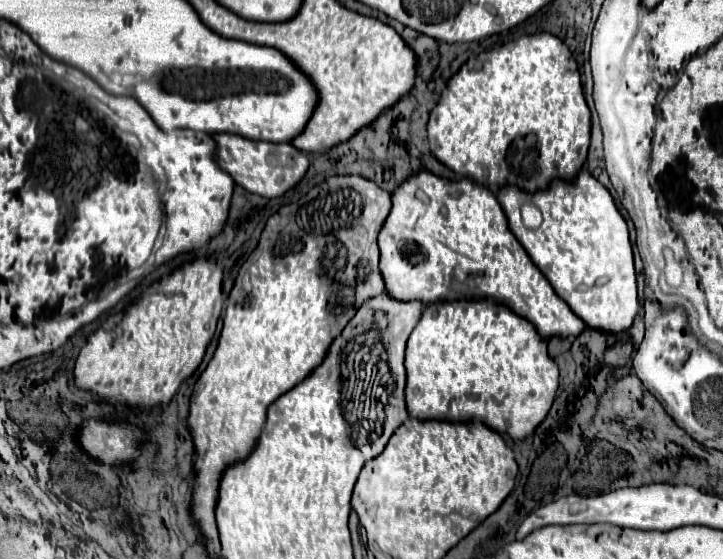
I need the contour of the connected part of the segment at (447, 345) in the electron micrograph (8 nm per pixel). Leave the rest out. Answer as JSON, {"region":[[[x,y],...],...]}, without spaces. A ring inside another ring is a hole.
{"region":[[[487,300],[429,304],[407,340],[405,368],[405,404],[411,418],[445,422],[479,420],[487,428],[495,428],[495,432],[507,434],[513,440],[523,440],[535,432],[549,414],[559,388],[557,364],[549,358],[547,342],[537,334],[533,324],[513,314],[509,308]]]}

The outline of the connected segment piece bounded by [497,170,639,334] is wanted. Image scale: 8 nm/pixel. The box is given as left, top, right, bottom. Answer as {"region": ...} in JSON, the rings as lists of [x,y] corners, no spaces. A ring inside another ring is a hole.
{"region":[[[581,170],[579,176],[573,182],[555,180],[547,190],[537,192],[533,196],[529,196],[527,192],[523,192],[515,186],[503,186],[497,194],[497,200],[507,214],[511,232],[521,242],[521,246],[527,250],[529,258],[545,274],[545,278],[553,286],[555,294],[561,300],[565,300],[567,306],[587,326],[599,328],[599,330],[609,332],[609,334],[619,334],[619,332],[625,332],[625,330],[631,328],[631,324],[633,324],[633,320],[639,312],[633,250],[631,250],[631,242],[629,242],[627,222],[619,214],[609,190],[603,184],[599,184],[587,170]],[[525,202],[531,202],[531,204],[539,206],[539,210],[543,214],[543,224],[537,230],[529,230],[521,222],[521,206]]]}

